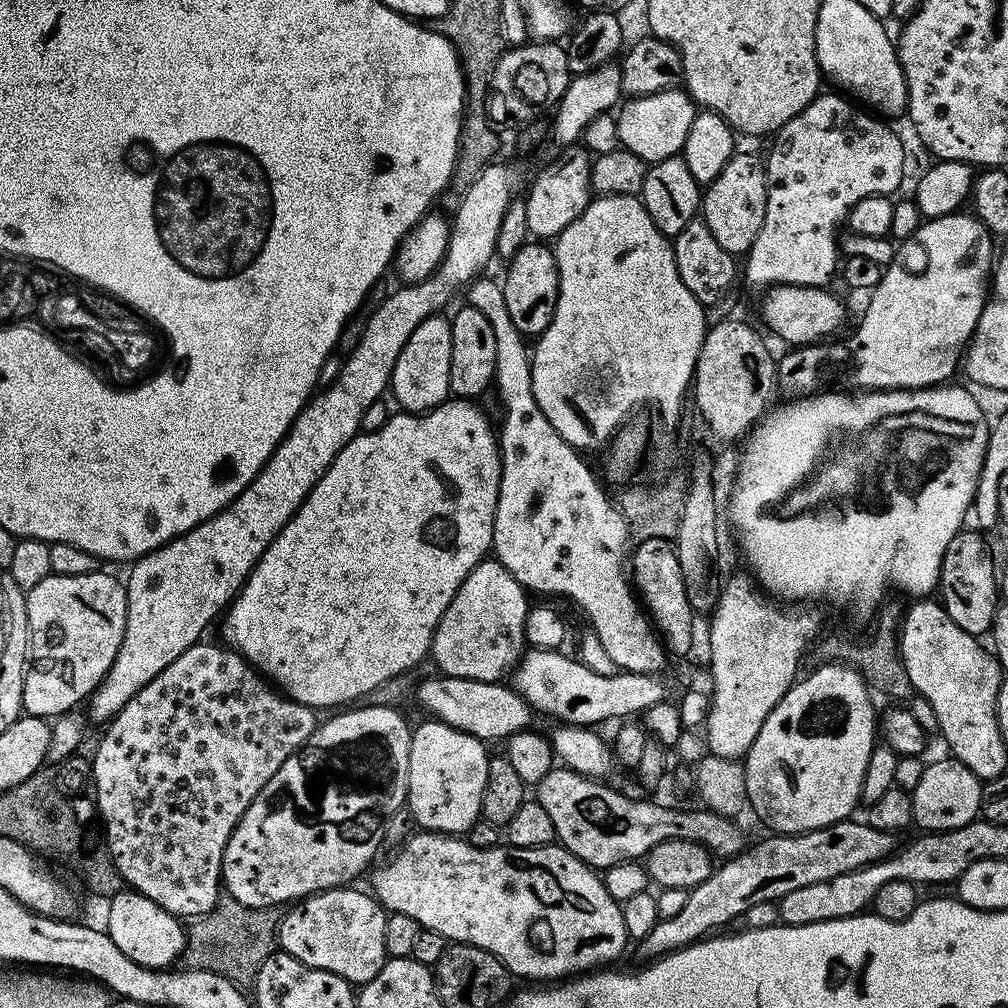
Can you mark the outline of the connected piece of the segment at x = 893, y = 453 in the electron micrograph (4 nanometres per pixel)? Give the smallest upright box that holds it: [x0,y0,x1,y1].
[728,382,990,617]

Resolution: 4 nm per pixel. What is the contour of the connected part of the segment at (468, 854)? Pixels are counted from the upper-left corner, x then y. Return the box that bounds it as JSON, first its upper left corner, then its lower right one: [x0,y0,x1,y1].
[371,830,630,982]

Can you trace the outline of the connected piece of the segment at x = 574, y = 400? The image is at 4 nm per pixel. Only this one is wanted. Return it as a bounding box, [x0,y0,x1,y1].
[531,196,706,454]

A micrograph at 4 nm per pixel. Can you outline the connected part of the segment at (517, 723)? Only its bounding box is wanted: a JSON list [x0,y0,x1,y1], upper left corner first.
[416,675,534,741]

